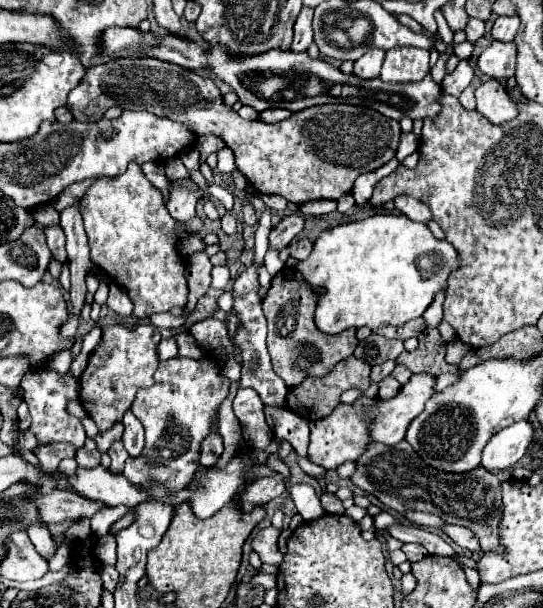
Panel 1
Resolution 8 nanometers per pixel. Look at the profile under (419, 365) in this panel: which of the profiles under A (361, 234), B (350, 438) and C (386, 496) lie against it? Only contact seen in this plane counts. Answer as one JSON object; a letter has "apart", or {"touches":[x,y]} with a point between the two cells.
{"A":{"touches":[397,326]},"B":"apart","C":"apart"}

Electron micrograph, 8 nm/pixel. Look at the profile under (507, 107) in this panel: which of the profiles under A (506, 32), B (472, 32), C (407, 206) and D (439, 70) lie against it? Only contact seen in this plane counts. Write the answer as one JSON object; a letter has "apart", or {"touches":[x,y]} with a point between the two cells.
{"A":"apart","B":"apart","C":"apart","D":"apart"}

